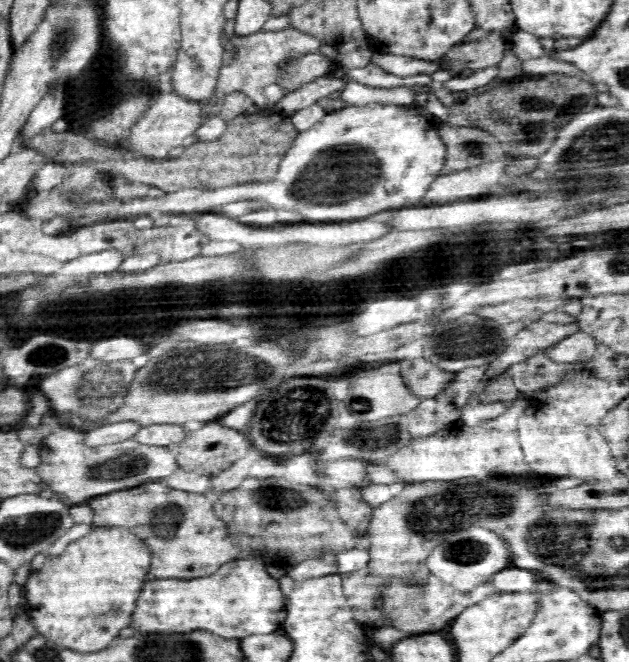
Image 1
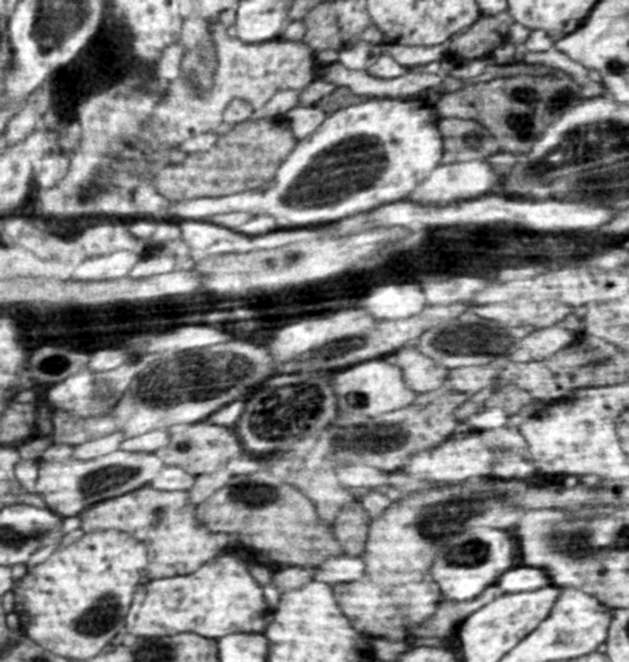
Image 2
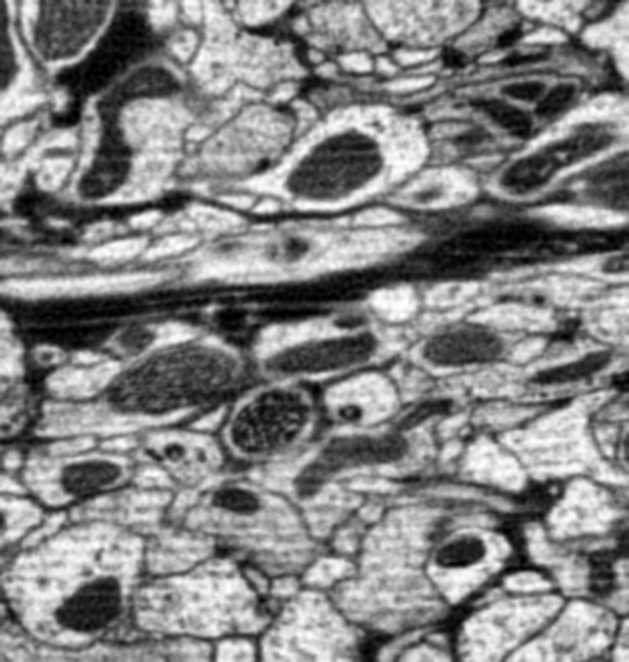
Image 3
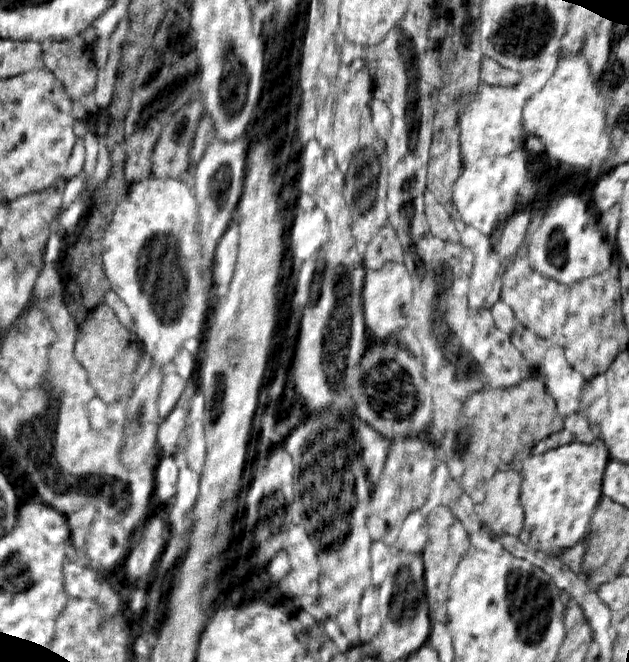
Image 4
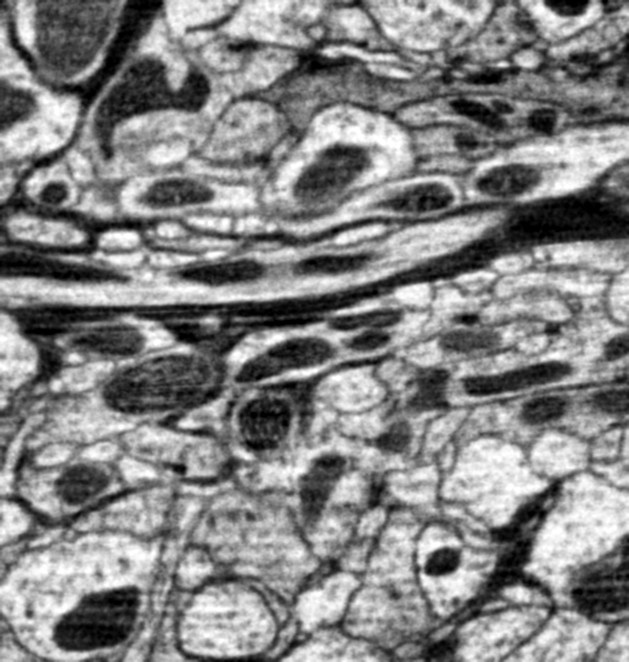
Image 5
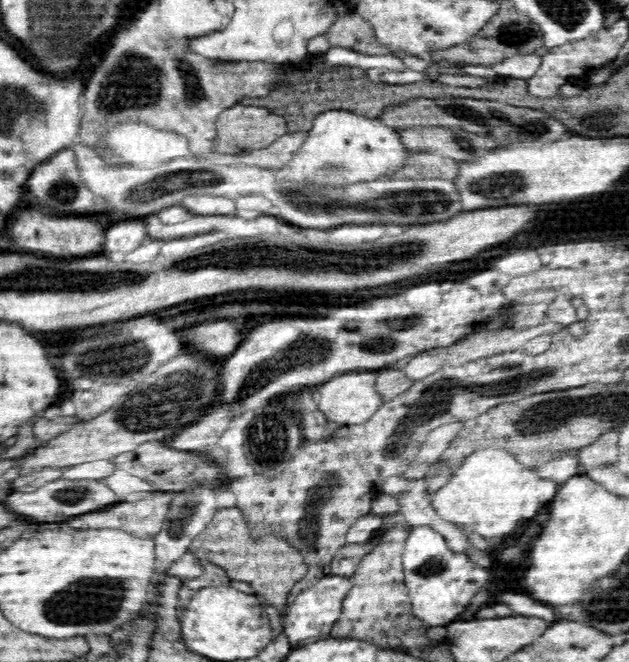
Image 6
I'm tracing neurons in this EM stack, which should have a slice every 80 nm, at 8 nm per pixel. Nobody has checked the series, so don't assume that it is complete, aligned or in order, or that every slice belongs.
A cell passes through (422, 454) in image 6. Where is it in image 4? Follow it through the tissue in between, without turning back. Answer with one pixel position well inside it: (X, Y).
(442, 227)

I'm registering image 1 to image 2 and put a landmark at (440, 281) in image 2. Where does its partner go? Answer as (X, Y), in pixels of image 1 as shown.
(438, 286)

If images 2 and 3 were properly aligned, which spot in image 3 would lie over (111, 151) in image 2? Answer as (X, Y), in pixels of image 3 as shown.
(115, 145)

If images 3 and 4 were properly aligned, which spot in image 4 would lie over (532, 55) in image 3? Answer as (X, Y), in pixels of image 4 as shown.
(121, 44)

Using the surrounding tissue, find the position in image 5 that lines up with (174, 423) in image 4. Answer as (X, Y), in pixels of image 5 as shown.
(185, 234)

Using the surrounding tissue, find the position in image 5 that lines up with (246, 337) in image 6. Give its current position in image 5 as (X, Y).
(235, 341)

